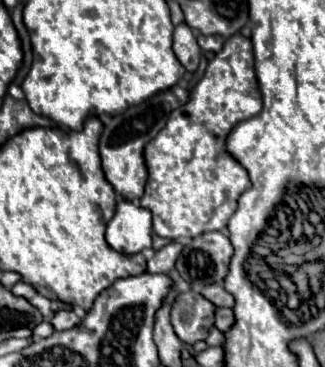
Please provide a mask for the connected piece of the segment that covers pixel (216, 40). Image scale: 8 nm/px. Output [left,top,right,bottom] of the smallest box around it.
[198,35,224,53]

